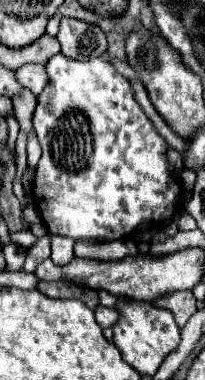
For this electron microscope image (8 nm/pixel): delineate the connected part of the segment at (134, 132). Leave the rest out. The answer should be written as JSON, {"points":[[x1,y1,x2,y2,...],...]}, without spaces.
{"points":[[63,54,53,56,47,62,51,84,41,92,35,114,33,130,43,148,43,156,37,164,37,188,33,188,33,200,47,224,47,234,28,249,23,271,33,273,38,264,50,257,50,236,61,234,75,242,103,242,119,240,135,232,141,224,167,224,179,210,181,184,169,172,167,142,155,130,143,108,133,96,131,84,123,78,115,66,103,58,71,60]]}

